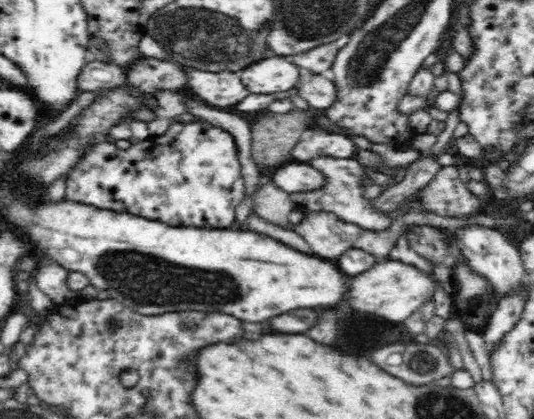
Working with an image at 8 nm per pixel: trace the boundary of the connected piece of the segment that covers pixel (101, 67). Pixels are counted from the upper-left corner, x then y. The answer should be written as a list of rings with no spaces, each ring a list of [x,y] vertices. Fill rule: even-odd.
[[[89,58],[78,74],[81,91],[97,92],[110,90],[126,84],[125,70],[115,64]]]

